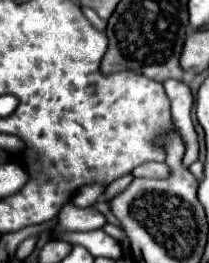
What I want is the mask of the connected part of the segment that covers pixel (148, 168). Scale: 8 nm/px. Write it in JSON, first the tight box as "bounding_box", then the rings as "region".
{"bounding_box":[132,162,168,178],"region":[[[146,162],[138,168],[132,170],[132,174],[136,178],[166,178],[168,176],[168,166],[166,164],[158,164],[158,162]]]}

